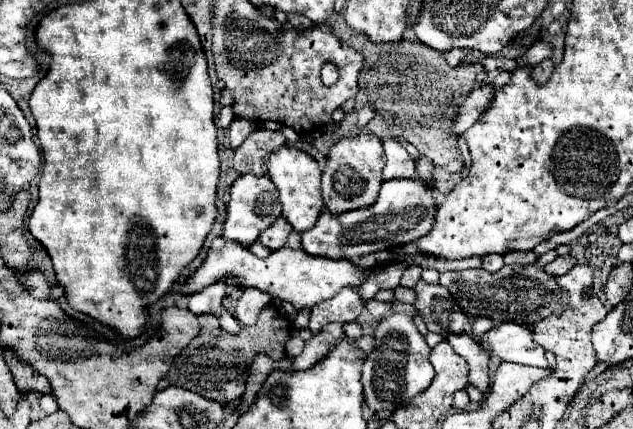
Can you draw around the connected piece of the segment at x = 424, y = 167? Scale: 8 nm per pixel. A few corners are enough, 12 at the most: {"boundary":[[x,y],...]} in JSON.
{"boundary":[[424,154],[416,160],[418,178],[436,190],[434,164]]}

